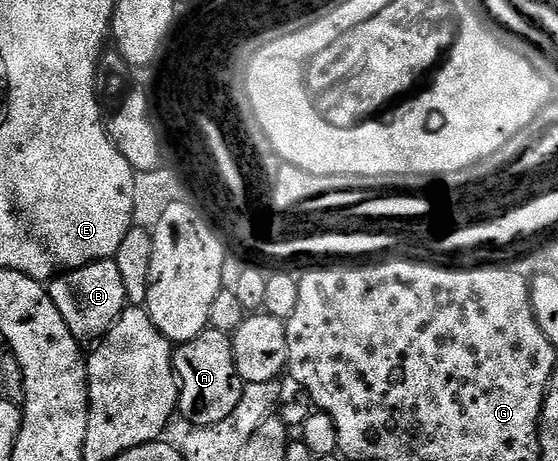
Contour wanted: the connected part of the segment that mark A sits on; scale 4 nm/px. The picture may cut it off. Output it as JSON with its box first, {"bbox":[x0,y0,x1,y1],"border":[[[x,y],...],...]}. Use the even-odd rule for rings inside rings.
{"bbox":[172,327,245,429],"border":[[[208,327],[205,332],[198,334],[198,338],[179,345],[173,351],[172,365],[176,371],[176,383],[180,386],[178,412],[189,420],[193,429],[221,422],[238,406],[245,383],[240,379],[238,366],[234,362],[232,337],[229,333]]]}

